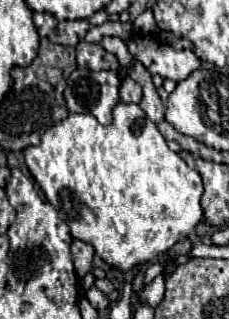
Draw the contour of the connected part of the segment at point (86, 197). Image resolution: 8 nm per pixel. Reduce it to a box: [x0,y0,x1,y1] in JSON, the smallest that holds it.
[23,103,203,271]

